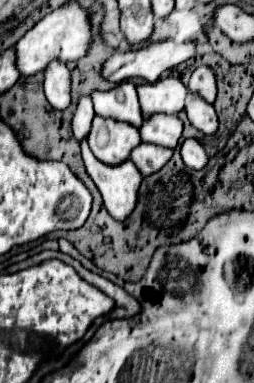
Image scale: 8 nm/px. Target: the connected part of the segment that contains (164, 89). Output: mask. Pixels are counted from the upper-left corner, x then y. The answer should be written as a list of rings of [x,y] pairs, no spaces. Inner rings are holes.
[[[169,76],[165,80],[157,80],[155,84],[139,84],[137,94],[145,118],[157,112],[179,114],[185,108],[187,86],[181,80]]]

